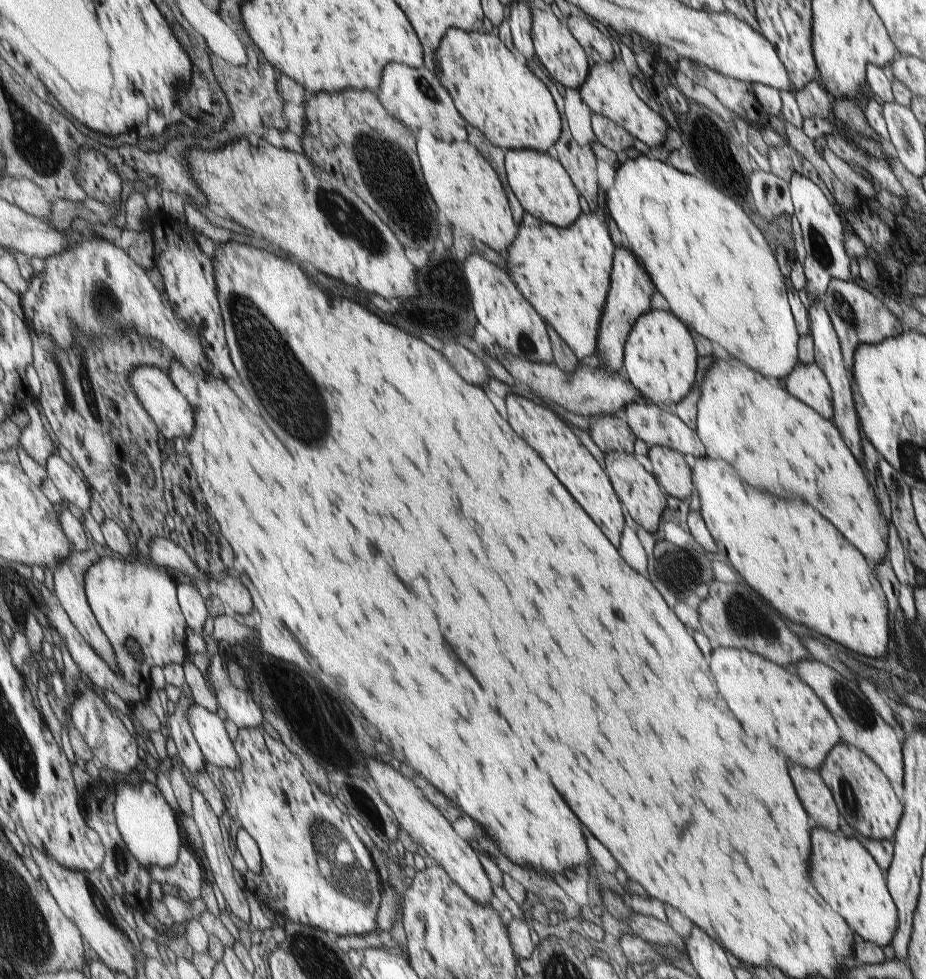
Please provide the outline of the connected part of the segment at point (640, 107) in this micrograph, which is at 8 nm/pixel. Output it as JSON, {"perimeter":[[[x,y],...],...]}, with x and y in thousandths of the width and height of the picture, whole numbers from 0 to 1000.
{"perimeter":[[[665,62],[639,65],[633,86],[624,90],[624,93],[626,100],[640,115],[658,121],[661,125],[677,133],[685,141],[700,147],[702,151],[718,147],[717,143],[719,143],[721,131],[719,131],[717,123],[687,98],[676,69],[665,65]]]}

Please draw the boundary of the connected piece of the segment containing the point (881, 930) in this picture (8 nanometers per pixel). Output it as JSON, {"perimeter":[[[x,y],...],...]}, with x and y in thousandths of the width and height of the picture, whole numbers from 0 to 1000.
{"perimeter":[[[881,846],[881,856],[877,856],[877,860],[881,860],[881,872],[877,872],[877,901],[881,901],[886,915],[898,930],[910,935],[928,957],[952,968],[961,964],[968,948],[971,948],[971,932],[959,913],[958,895],[952,893],[948,882],[929,858],[914,856],[907,848],[902,851]]]}

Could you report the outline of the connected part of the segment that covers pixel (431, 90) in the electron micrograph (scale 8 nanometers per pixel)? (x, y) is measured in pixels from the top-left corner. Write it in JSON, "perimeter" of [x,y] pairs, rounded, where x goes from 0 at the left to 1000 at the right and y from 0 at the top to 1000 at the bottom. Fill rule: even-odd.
{"perimeter":[[[432,64],[419,65],[414,72],[413,86],[408,89],[406,98],[421,118],[435,125],[447,135],[461,131],[482,145],[503,144],[502,121],[490,110],[488,99],[475,86],[472,76],[459,67],[450,70]]]}

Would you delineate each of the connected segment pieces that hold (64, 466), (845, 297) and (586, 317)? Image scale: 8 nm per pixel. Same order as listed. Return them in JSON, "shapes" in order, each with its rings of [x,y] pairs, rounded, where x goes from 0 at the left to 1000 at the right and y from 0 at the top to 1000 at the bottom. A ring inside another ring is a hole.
{"shapes":[[[[58,464],[51,474],[55,489],[65,498],[70,509],[90,522],[100,521],[98,495],[84,480],[77,476],[68,465]]],[[[898,285],[888,307],[906,345],[910,369],[918,383],[921,378],[921,362],[928,351],[947,352],[958,345],[972,343],[976,338],[973,327],[958,317],[949,301],[943,302],[920,286]]],[[[650,217],[627,219],[620,230],[610,234],[587,228],[572,218],[567,218],[564,227],[559,229],[557,243],[548,253],[548,270],[544,274],[551,286],[560,293],[591,333],[603,340],[626,371],[640,368],[645,360],[647,331],[659,294],[662,264],[663,248]]]]}

